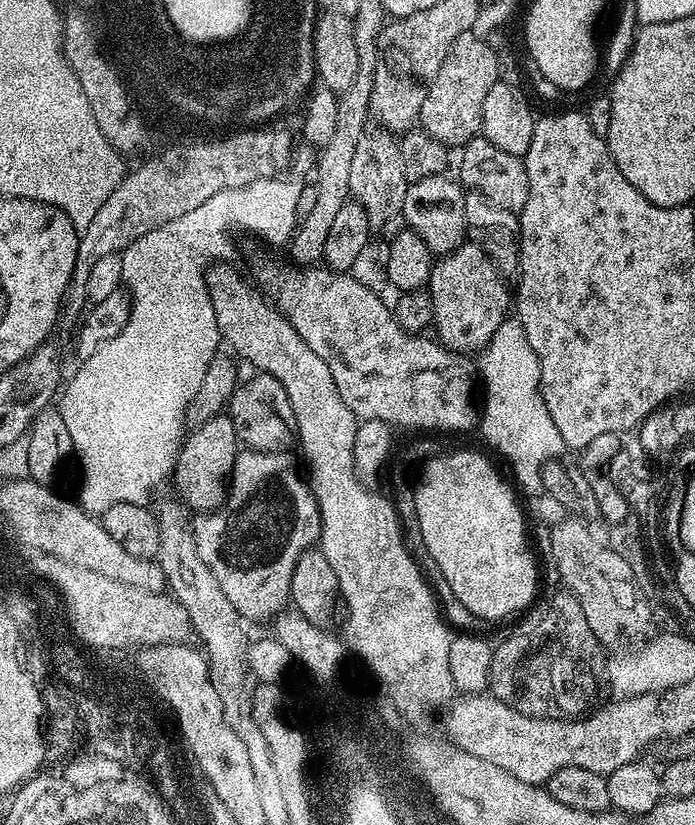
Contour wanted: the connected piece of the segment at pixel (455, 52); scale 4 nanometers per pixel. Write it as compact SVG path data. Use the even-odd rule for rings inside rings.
M472 30L464 32L456 39L454 46L450 46L442 66L438 66L438 74L434 74L434 78L428 83L428 93L422 102L419 127L429 132L438 142L449 146L463 146L467 140L481 135L482 106L486 102L486 94L490 94L490 90L501 79L500 64L496 61L497 49L492 44L488 45L486 41L479 40L476 34Z

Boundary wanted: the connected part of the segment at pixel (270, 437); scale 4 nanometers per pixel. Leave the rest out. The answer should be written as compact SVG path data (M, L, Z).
M253 371L249 380L241 379L226 405L226 415L234 422L236 439L245 449L260 452L278 452L293 443L296 423L294 410L290 410L290 398L282 382L265 372Z

